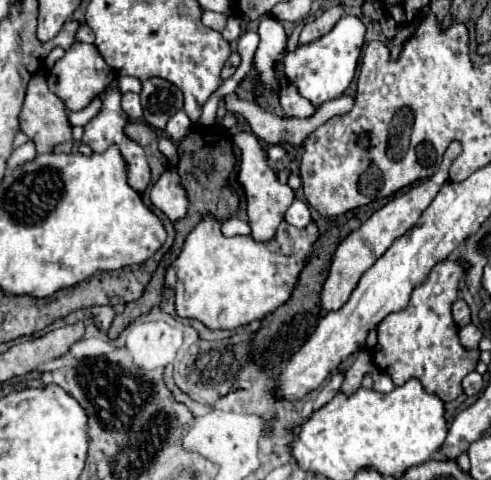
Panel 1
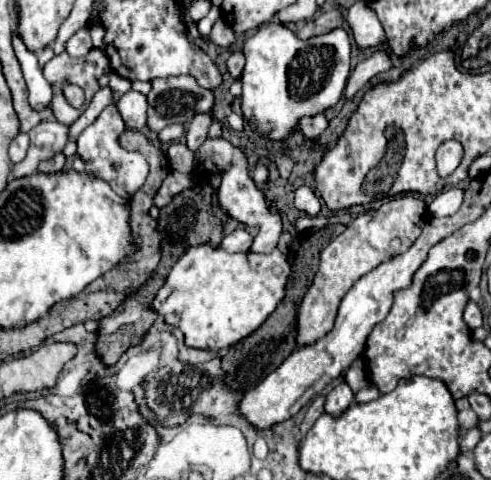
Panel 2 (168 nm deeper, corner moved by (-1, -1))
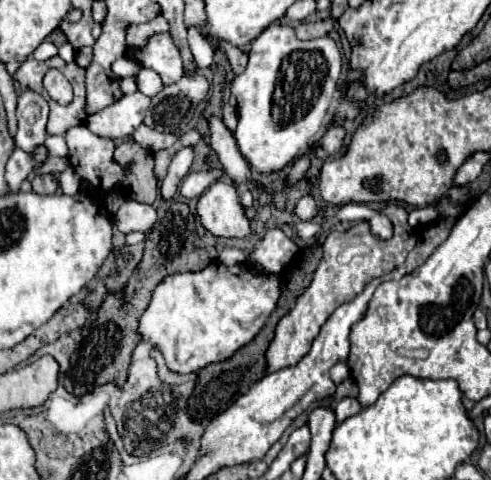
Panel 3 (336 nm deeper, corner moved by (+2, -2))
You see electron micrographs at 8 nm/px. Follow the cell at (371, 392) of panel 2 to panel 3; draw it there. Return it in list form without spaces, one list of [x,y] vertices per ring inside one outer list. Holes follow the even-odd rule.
[[[344,398],[344,400],[340,400],[340,402],[336,404],[336,410],[334,410],[334,414],[336,414],[336,424],[342,424],[346,418],[358,414],[360,410],[362,410],[362,406],[358,404],[356,398]]]

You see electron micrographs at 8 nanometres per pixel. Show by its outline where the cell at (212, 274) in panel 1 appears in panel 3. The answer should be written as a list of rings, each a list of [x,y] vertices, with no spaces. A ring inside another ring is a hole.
[[[212,262],[202,272],[186,272],[164,278],[152,292],[150,306],[140,318],[138,334],[158,346],[166,366],[176,374],[198,372],[208,364],[228,360],[248,344],[266,324],[280,298],[276,274],[254,276],[246,264],[224,266]]]

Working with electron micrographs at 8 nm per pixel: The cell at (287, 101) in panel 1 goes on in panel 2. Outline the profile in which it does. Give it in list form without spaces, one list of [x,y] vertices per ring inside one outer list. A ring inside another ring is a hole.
[[[323,113],[319,115],[313,115],[313,117],[301,117],[299,119],[299,131],[305,135],[305,137],[319,137],[323,131],[327,129],[327,119]]]

